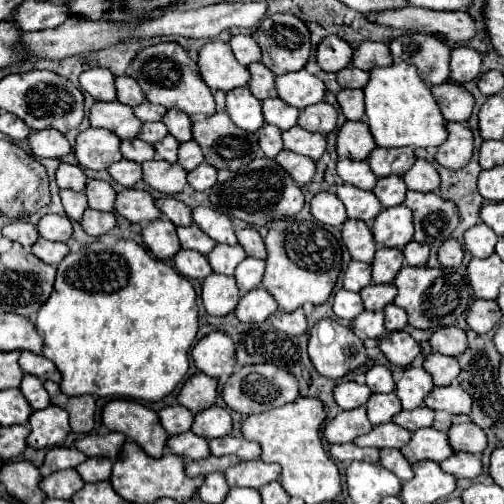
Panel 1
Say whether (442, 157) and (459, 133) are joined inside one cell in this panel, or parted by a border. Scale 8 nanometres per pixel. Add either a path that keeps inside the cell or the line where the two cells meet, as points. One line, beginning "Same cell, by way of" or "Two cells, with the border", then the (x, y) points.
Same cell, by way of (449, 146)

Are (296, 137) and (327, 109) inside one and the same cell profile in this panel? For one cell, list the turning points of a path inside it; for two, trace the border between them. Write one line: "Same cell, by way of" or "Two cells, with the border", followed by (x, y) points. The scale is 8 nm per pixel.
Two cells, with the border (297, 125), (302, 126), (303, 128), (305, 128), (305, 130), (309, 130), (309, 132), (318, 132), (319, 134), (326, 135)

